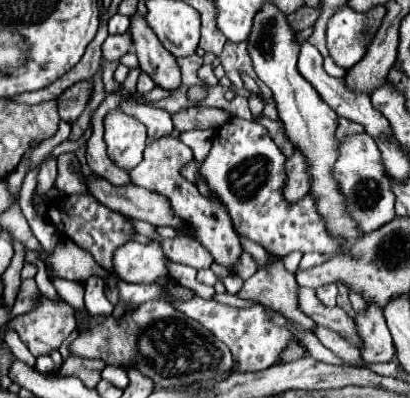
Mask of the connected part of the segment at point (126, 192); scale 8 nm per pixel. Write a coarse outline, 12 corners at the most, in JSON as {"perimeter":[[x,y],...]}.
{"perimeter":[[87,179],[91,195],[111,211],[151,225],[189,227],[163,195],[135,185]]}

